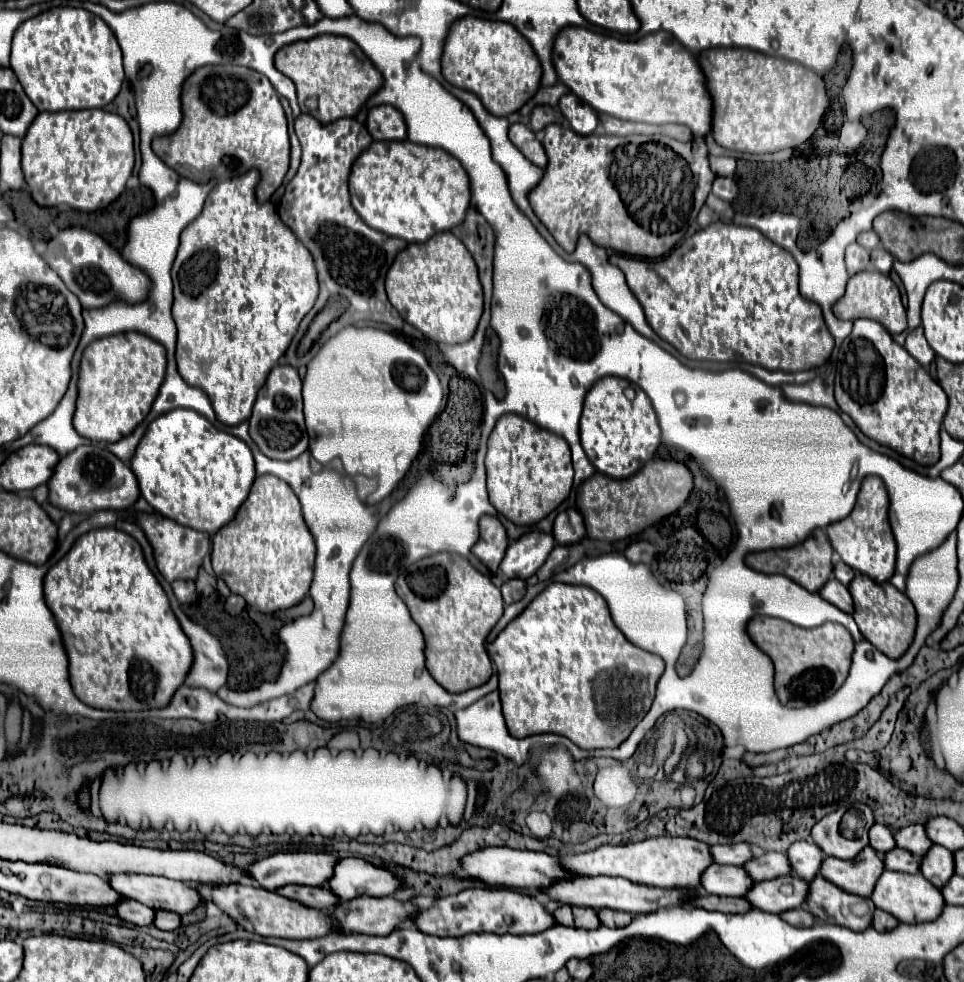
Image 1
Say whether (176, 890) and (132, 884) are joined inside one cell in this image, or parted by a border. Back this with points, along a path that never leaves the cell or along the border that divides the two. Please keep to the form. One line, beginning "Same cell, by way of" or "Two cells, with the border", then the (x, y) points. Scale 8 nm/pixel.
Same cell, by way of (155, 894)

